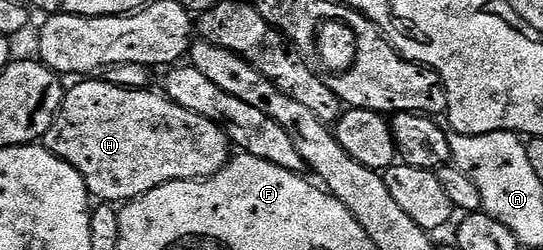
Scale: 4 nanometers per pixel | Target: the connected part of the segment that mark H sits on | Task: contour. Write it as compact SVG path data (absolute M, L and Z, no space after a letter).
M99 77L72 83L41 143L81 173L96 200L112 205L129 203L169 181L208 179L231 159L233 144L222 127L181 109L162 93L154 95L151 89L130 91Z

